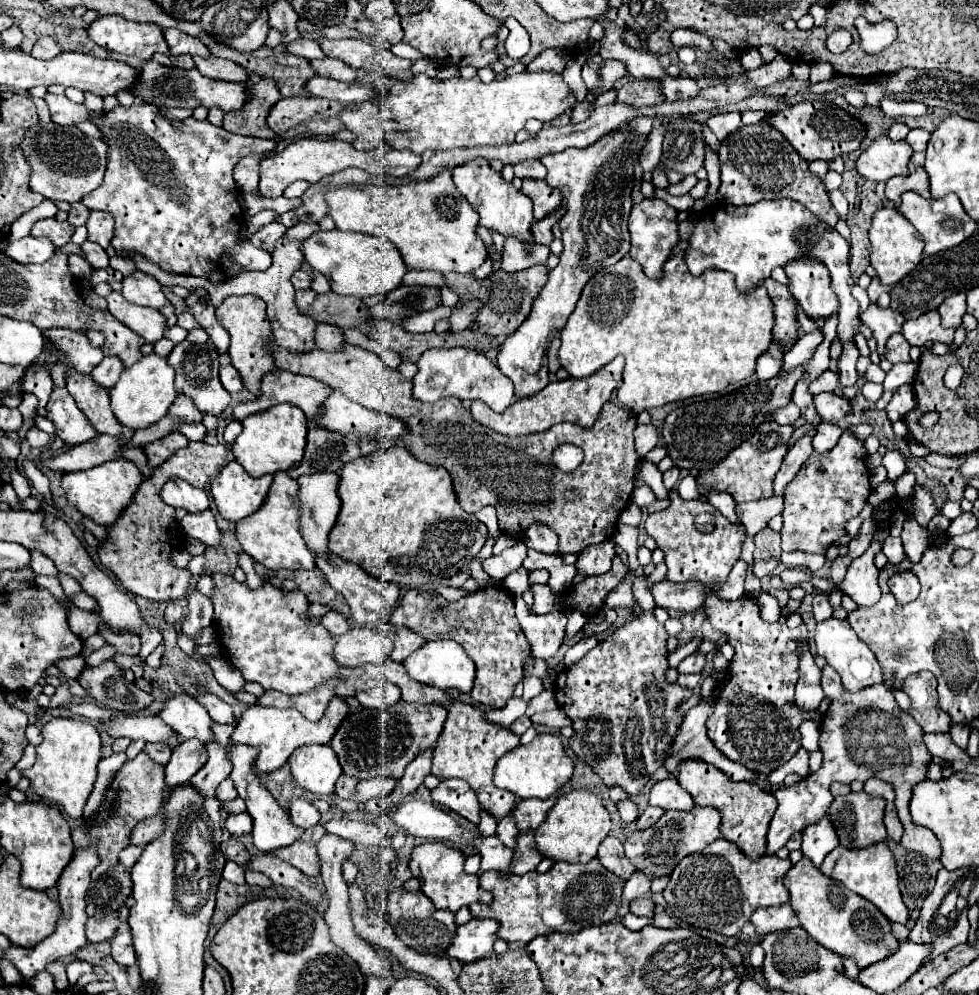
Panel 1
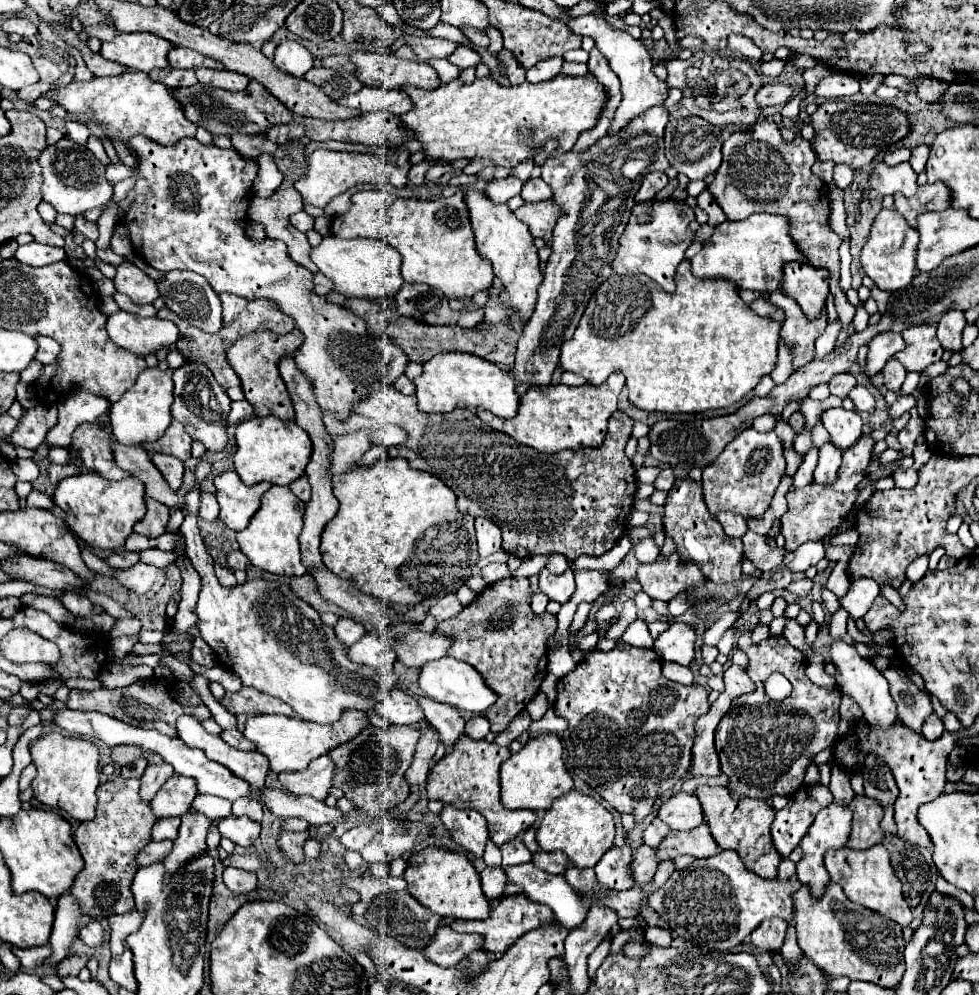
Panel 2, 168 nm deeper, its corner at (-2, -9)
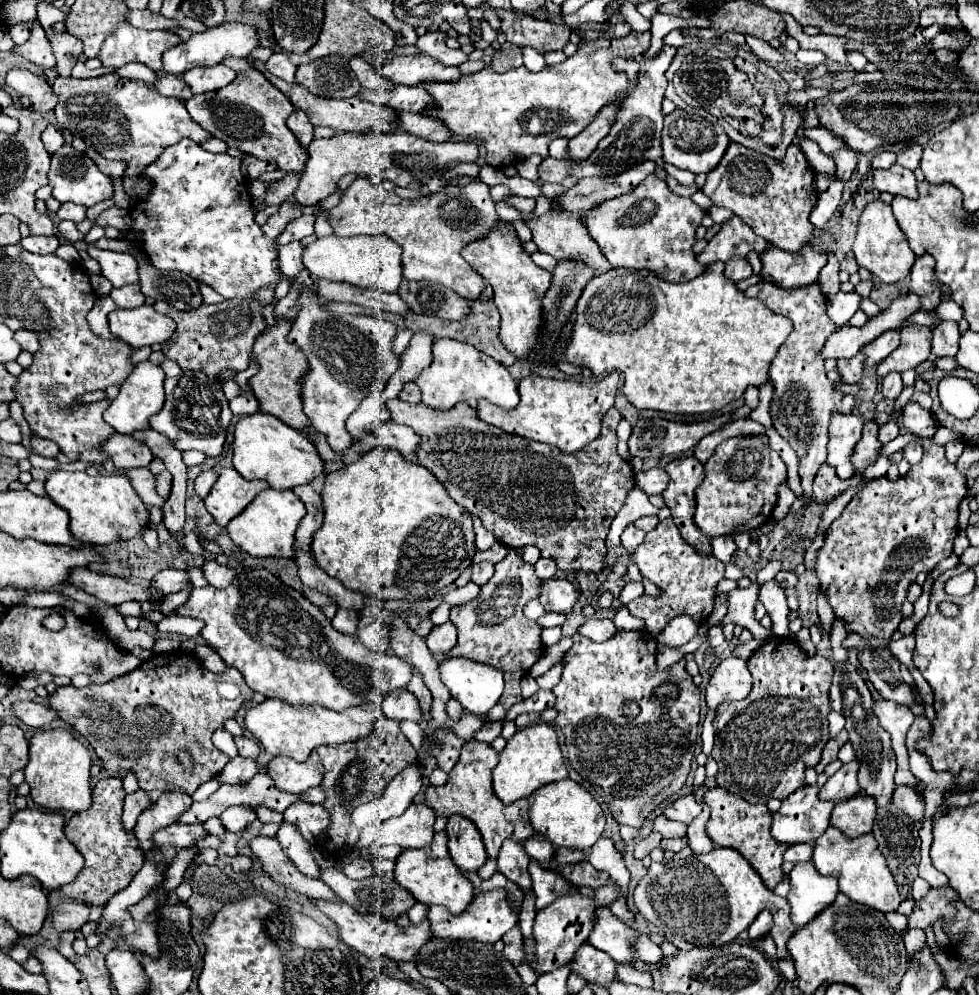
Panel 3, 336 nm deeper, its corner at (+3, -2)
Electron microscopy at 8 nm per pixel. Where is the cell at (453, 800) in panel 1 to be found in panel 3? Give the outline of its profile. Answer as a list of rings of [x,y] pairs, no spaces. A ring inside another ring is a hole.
[[[462,815],[448,817],[446,833],[448,833],[448,849],[452,861],[462,871],[480,869],[484,865],[486,849],[478,827],[470,819],[464,819]]]

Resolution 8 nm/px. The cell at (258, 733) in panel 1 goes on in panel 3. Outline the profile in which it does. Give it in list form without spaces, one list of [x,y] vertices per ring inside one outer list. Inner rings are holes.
[[[266,699],[260,705],[246,711],[244,723],[246,729],[258,739],[266,753],[272,757],[292,757],[296,761],[306,761],[312,749],[320,745],[346,743],[366,737],[374,729],[374,721],[378,719],[378,711],[374,703],[362,703],[358,707],[350,707],[342,713],[330,709],[292,709],[292,705],[284,705],[280,699]]]

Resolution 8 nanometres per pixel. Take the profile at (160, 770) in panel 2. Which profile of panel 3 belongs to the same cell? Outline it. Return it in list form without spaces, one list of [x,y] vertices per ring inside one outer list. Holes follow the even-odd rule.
[[[138,789],[130,795],[126,795],[126,801],[124,801],[124,815],[122,815],[122,821],[124,821],[124,827],[126,829],[134,829],[136,825],[136,819],[138,815],[150,805],[150,797],[144,789]]]

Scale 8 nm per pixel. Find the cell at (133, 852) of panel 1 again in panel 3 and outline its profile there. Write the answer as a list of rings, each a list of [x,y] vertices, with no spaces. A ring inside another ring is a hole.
[[[174,823],[168,825],[166,829],[160,829],[154,833],[152,841],[156,847],[160,845],[176,845],[176,847],[190,847],[190,843],[196,837],[204,837],[206,831],[202,825],[182,825],[182,823]]]

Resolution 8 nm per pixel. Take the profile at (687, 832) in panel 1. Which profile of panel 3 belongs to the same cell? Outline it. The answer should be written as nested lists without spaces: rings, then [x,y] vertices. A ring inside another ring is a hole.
[[[674,837],[674,839],[662,839],[660,847],[662,847],[662,849],[668,849],[668,851],[674,851],[674,853],[678,853],[680,849],[688,847],[688,837]]]

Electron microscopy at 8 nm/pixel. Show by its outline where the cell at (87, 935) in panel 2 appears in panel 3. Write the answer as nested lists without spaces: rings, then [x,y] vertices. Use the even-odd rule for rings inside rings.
[[[64,901],[52,913],[54,927],[58,931],[80,931],[90,917],[90,907],[76,901]]]

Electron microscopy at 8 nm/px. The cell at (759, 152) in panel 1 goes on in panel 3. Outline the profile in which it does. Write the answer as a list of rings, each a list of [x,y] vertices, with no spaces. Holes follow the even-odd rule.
[[[730,143],[720,165],[708,173],[702,191],[714,205],[726,207],[734,215],[742,217],[760,237],[768,239],[778,249],[800,251],[802,245],[808,245],[814,237],[814,225],[808,219],[818,201],[814,171],[800,147],[794,143],[780,161],[742,147],[740,143]]]

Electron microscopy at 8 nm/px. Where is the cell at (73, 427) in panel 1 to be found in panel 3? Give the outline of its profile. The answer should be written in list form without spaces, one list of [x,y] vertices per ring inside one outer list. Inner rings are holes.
[[[114,433],[102,443],[102,451],[108,455],[108,461],[112,461],[118,471],[146,467],[152,461],[152,451],[144,443],[134,441],[132,435]]]

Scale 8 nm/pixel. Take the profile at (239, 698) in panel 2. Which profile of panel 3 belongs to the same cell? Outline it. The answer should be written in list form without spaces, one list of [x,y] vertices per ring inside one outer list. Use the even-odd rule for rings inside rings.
[[[186,651],[160,653],[144,661],[138,669],[130,671],[128,675],[116,677],[110,683],[88,685],[82,689],[74,685],[58,687],[56,693],[50,695],[50,707],[56,707],[60,717],[88,739],[96,755],[102,759],[108,775],[124,777],[128,771],[136,773],[140,787],[150,793],[152,801],[156,801],[156,797],[164,789],[180,789],[192,795],[202,783],[212,779],[212,773],[222,771],[222,767],[228,763],[230,757],[212,745],[210,735],[214,729],[220,729],[228,717],[234,717],[244,701],[254,697],[254,691],[244,683],[244,679],[240,679],[242,675],[238,675],[238,681],[234,679],[232,673],[238,673],[236,669],[228,667],[226,673],[222,675],[210,673],[204,667],[200,667],[196,659],[190,659],[190,657],[194,655]],[[172,749],[188,749],[196,765],[200,765],[200,769],[194,769],[192,773],[186,773],[184,769],[180,769],[180,765],[176,765],[176,757],[172,757]]]

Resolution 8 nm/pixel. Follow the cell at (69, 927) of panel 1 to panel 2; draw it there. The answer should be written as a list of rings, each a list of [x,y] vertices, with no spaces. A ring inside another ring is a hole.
[[[63,894],[59,898],[59,906],[55,912],[55,926],[51,934],[53,954],[51,958],[45,960],[45,964],[61,962],[65,956],[69,956],[71,942],[79,930],[79,920],[81,920],[81,910],[77,906],[77,900],[73,900],[71,894]]]

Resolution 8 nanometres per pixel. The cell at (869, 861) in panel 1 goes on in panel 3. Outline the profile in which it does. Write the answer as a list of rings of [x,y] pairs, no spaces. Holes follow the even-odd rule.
[[[828,827],[816,839],[812,861],[814,861],[816,869],[822,875],[836,877],[838,883],[840,883],[840,891],[848,899],[852,899],[856,903],[880,909],[884,913],[896,911],[898,905],[902,903],[898,887],[896,887],[896,881],[894,881],[894,877],[892,877],[892,873],[890,873],[890,869],[886,865],[884,855],[878,851],[878,843],[876,843],[872,833],[856,837],[856,839],[846,839],[838,829]]]

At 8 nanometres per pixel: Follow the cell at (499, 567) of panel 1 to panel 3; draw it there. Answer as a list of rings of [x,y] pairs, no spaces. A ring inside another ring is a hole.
[[[482,561],[482,563],[474,563],[472,565],[472,581],[476,585],[484,585],[494,573],[494,563],[490,561]]]

